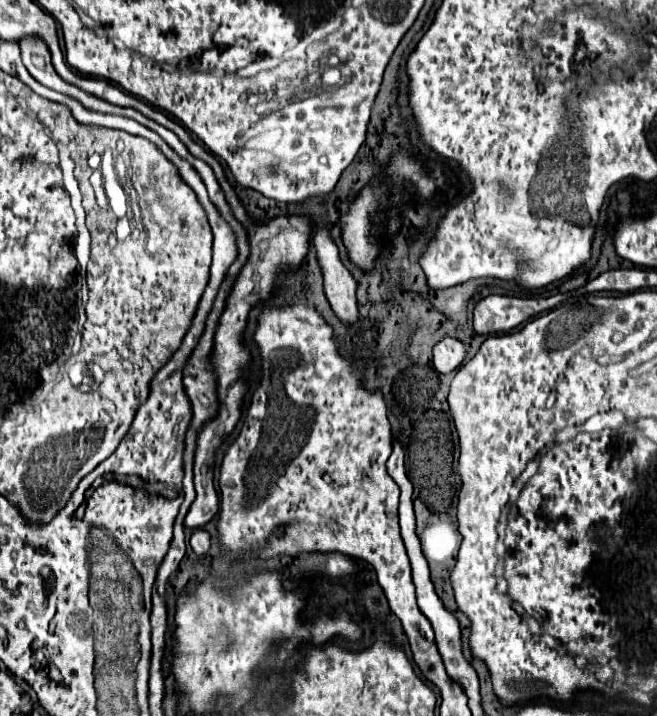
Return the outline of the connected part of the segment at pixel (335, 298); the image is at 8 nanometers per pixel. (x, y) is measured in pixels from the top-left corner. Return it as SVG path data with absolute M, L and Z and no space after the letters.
M319 229L313 237L313 245L315 245L317 259L323 269L323 277L325 277L325 295L327 295L335 315L347 327L359 325L361 317L359 317L357 297L355 297L357 285L355 285L351 273L343 267L343 263L339 259L339 251L329 237L329 231Z

